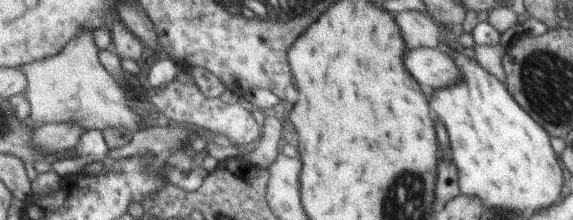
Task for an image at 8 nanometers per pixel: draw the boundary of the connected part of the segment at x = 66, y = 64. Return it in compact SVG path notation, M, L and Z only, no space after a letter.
M81 31L79 39L75 43L71 43L71 47L67 47L67 51L63 51L61 55L37 60L30 64L19 67L26 75L27 85L23 94L30 103L30 113L28 121L35 126L45 124L81 122L86 127L86 133L92 129L105 129L105 127L122 127L131 133L142 130L147 126L147 119L137 113L130 103L129 94L122 87L122 83L103 67L103 63L99 61L99 51L95 45L95 35L93 31Z

